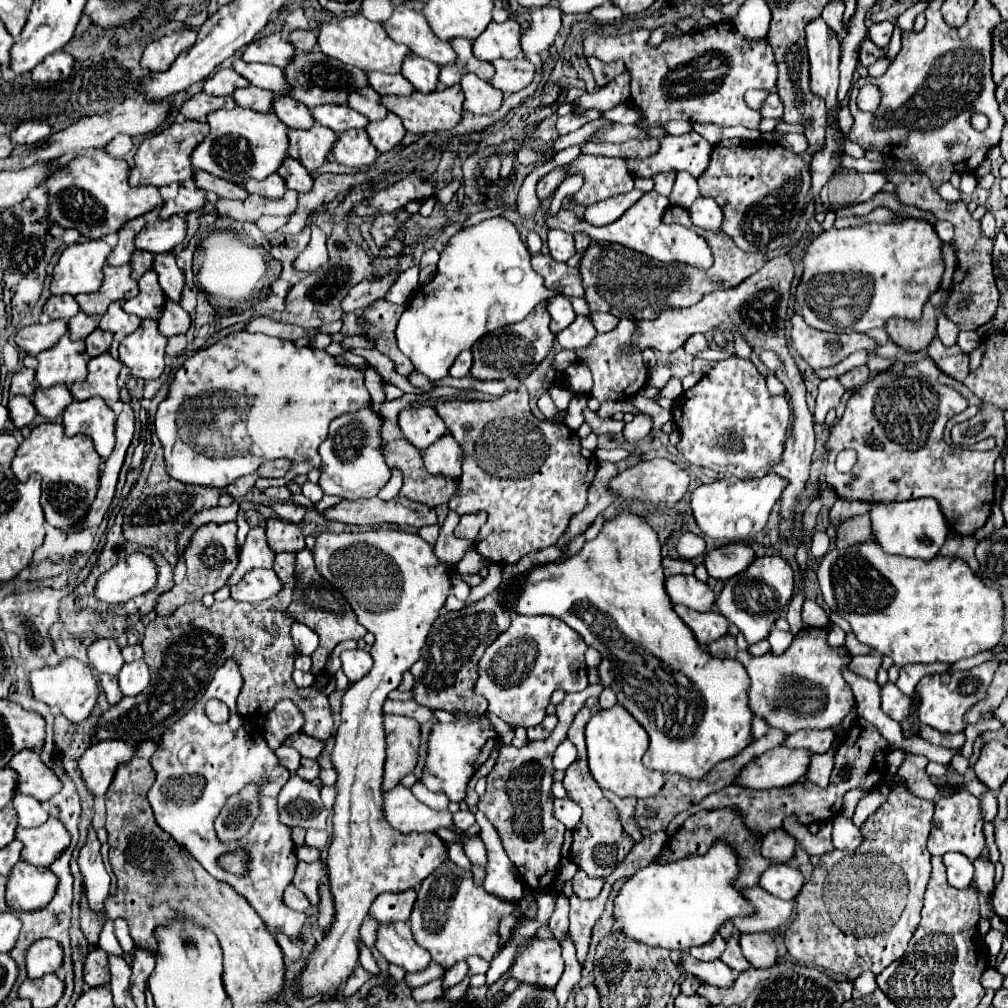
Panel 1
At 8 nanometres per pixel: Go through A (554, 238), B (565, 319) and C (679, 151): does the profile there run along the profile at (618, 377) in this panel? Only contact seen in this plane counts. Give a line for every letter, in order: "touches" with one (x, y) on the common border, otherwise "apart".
A: apart
B: apart
C: apart

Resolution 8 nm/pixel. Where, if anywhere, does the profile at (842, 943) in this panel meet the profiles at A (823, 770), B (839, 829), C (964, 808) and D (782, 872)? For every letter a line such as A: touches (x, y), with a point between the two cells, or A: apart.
A: apart
B: touches (857, 848)
C: touches (929, 831)
D: touches (798, 891)

